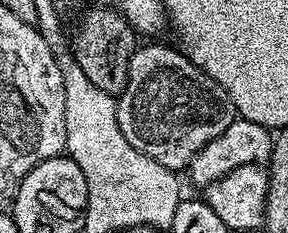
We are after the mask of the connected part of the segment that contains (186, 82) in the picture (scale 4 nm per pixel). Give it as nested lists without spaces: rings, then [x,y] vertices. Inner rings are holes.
[[[146,42],[135,47],[134,57],[128,66],[128,82],[122,93],[116,97],[118,105],[118,121],[120,130],[124,130],[124,138],[140,150],[140,154],[148,154],[160,166],[171,170],[185,169],[201,153],[208,142],[215,140],[236,118],[234,103],[228,98],[226,91],[215,80],[208,78],[177,47],[165,48],[162,42]]]

